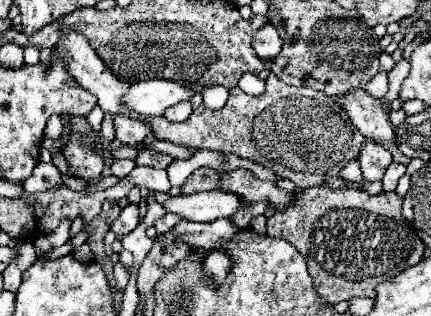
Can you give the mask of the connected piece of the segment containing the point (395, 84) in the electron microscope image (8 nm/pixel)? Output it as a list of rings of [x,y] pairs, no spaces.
[[[401,60],[401,62],[389,72],[389,90],[387,90],[387,94],[381,98],[383,104],[393,102],[393,100],[397,98],[399,88],[401,88],[401,82],[403,82],[403,78],[407,76],[407,72],[409,72],[409,62],[407,62],[407,60]]]

